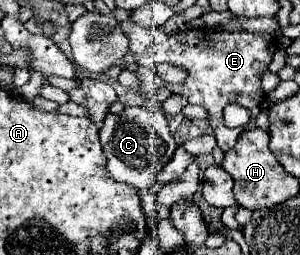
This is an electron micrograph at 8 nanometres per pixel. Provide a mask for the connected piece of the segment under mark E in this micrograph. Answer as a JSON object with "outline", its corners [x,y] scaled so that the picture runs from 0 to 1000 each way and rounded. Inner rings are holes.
{"outline":[[[410,82],[410,129],[430,145],[430,192],[450,208],[470,263],[517,271],[530,247],[570,247],[610,263],[630,294],[603,325],[570,325],[570,357],[610,373],[637,412],[677,412],[697,435],[697,490],[717,514],[723,576],[737,592],[770,592],[783,576],[810,506],[843,506],[850,467],[870,435],[870,396],[883,388],[870,349],[870,294],[890,278],[897,239],[917,200],[917,153],[903,137],[863,129],[723,129],[697,106],[617,114],[583,137],[550,137],[537,106],[463,106],[463,90]],[[757,404],[797,404],[837,427],[837,475],[797,506],[757,506],[743,490],[743,427]]]}

